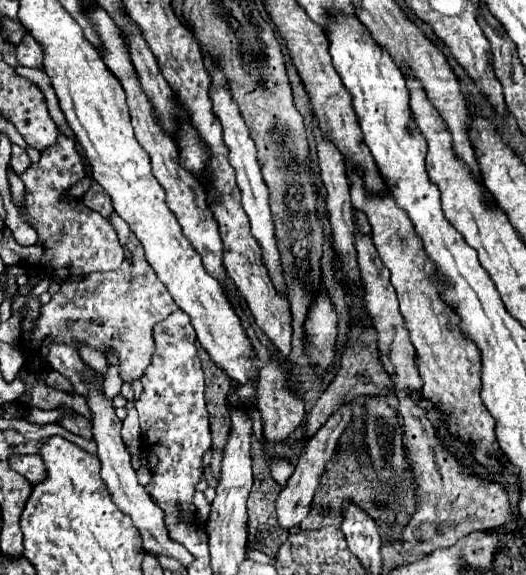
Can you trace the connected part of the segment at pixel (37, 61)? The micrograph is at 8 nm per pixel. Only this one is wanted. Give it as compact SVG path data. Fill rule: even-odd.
M29 32L23 36L21 44L17 46L17 62L19 66L43 70L43 48Z

